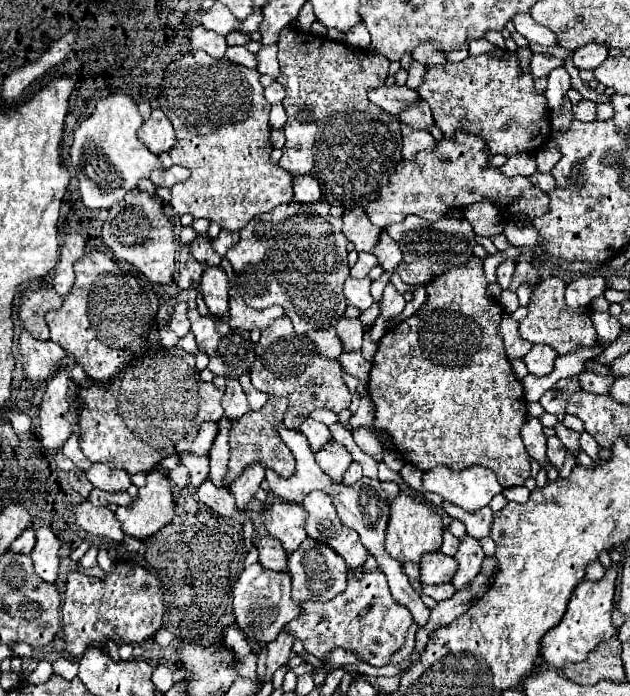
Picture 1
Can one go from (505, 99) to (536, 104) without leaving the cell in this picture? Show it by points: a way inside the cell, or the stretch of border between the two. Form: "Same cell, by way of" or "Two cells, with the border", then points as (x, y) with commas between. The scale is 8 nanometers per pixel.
Same cell, by way of (529, 107)

